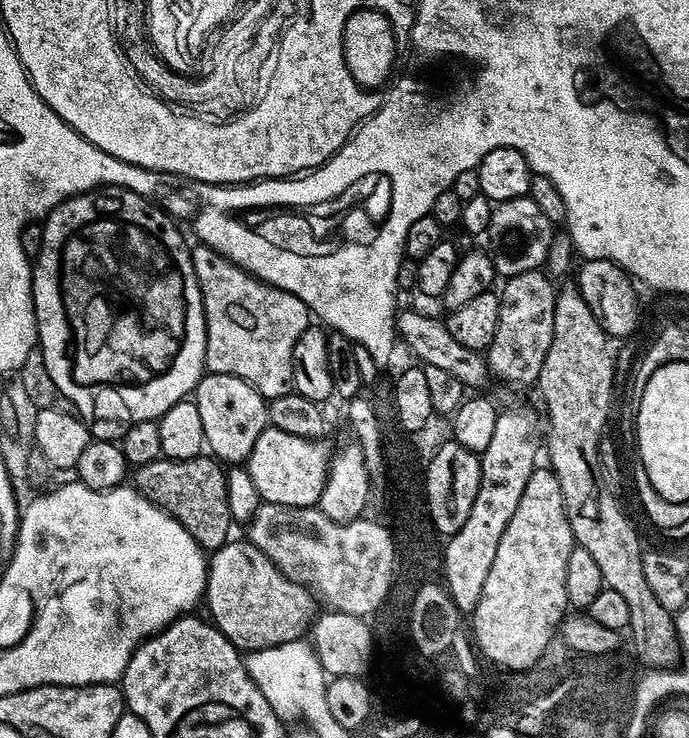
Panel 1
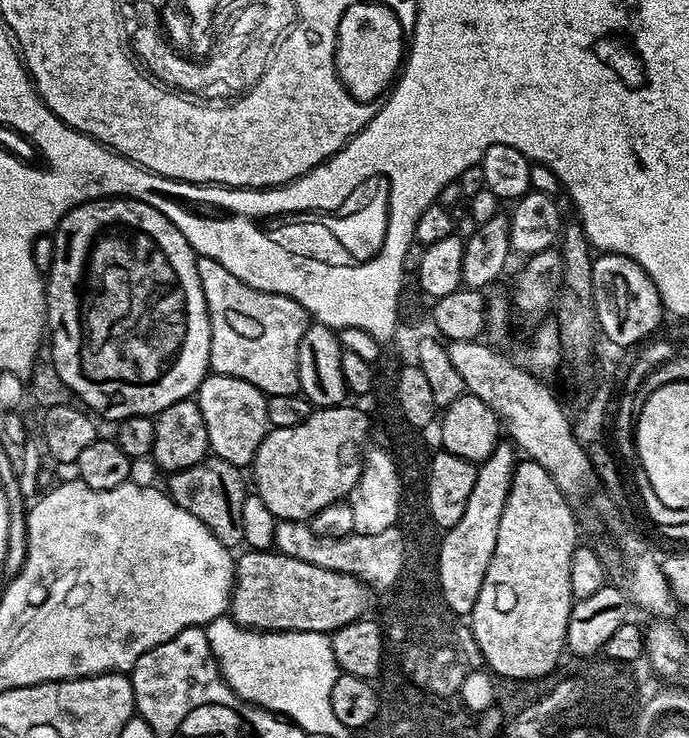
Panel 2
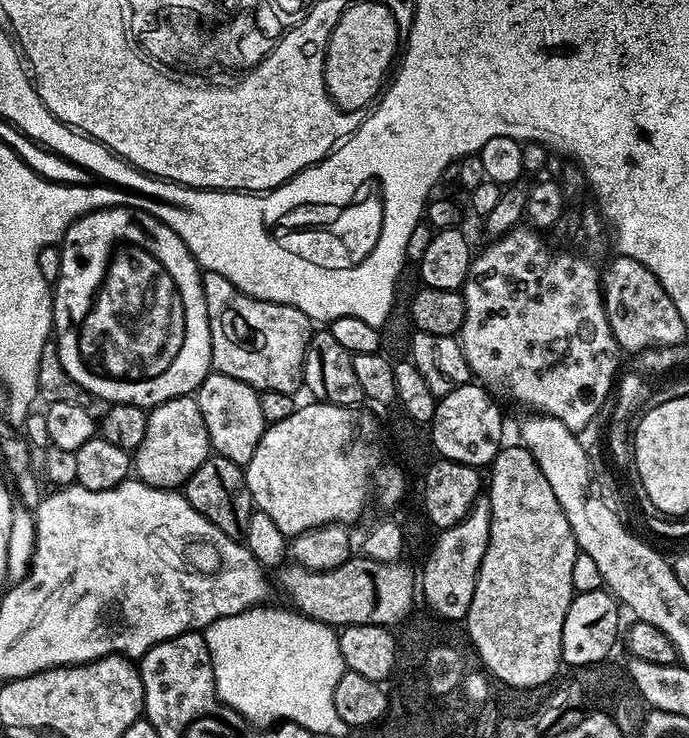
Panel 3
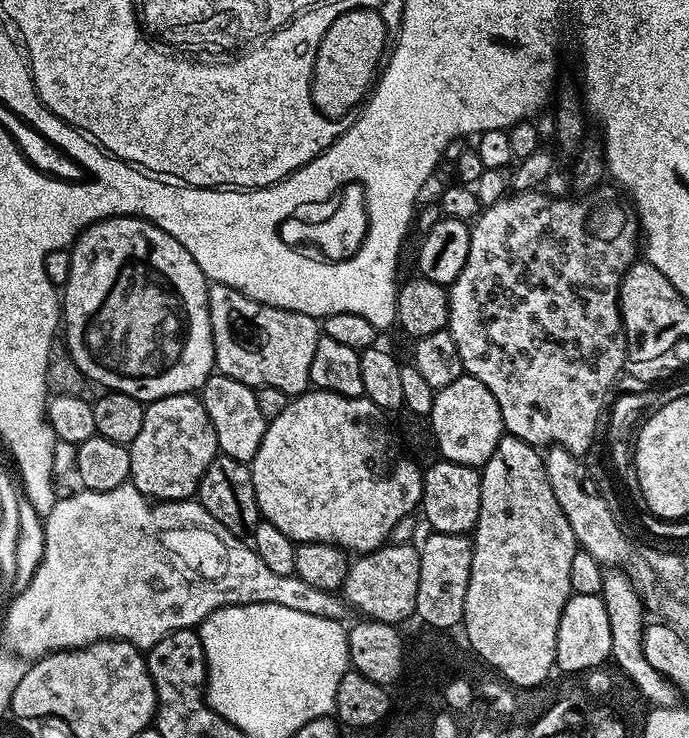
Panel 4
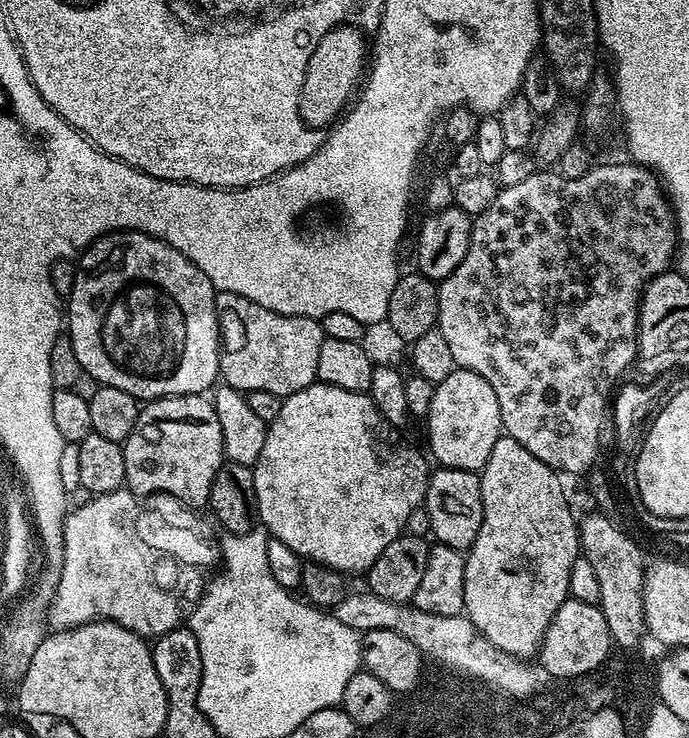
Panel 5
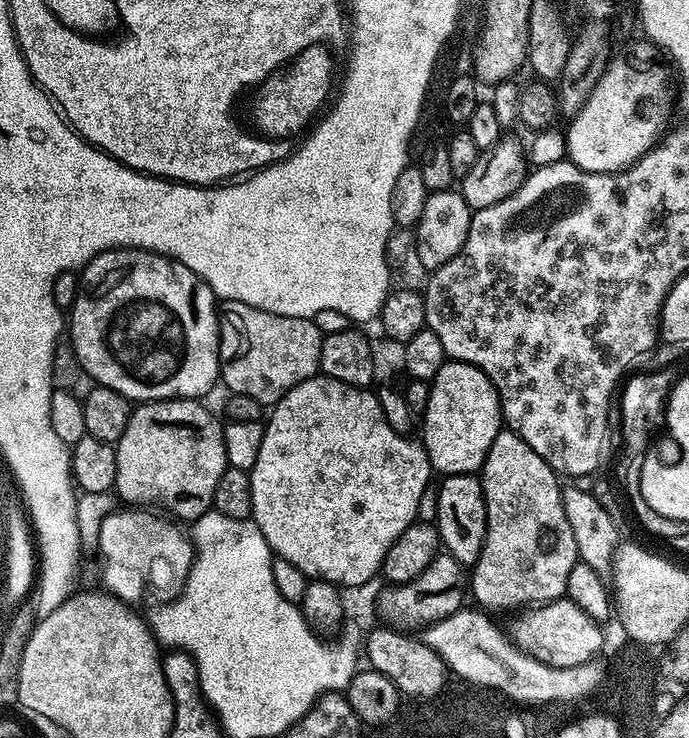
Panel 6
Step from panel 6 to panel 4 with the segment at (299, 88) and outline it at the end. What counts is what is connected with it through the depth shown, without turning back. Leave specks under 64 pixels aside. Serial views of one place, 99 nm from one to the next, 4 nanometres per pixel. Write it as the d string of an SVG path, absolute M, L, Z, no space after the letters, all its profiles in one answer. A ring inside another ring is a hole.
M372 8L352 9L334 19L318 46L312 71L312 101L321 114L329 118L347 117L347 112L369 95L389 40L387 26Z

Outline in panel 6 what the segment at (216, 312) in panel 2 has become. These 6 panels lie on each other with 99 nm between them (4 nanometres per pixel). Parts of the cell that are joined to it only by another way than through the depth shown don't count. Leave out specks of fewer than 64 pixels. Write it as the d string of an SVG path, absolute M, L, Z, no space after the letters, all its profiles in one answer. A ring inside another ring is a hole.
M223 301L222 312L240 327L244 335L244 353L225 363L222 368L222 384L233 396L249 396L261 406L275 405L294 386L306 382L320 372L320 355L324 336L318 330L315 319L286 318L282 314L270 314L246 306L246 302Z

